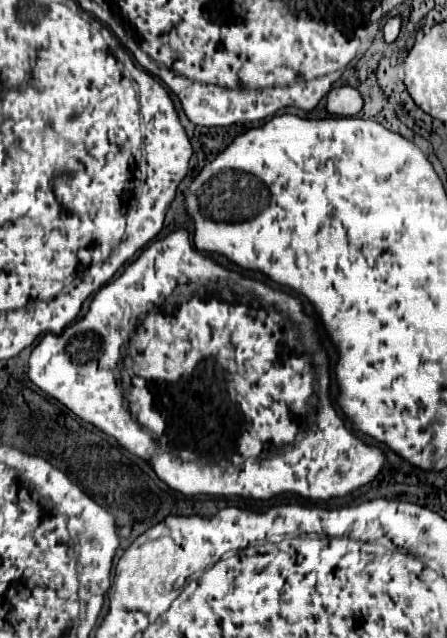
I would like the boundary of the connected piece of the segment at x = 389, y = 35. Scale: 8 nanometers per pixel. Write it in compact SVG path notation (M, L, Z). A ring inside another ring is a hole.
M391 17L383 27L385 43L393 43L397 39L397 35L399 35L399 29L401 29L401 17Z

